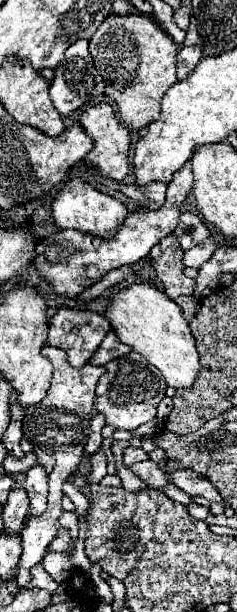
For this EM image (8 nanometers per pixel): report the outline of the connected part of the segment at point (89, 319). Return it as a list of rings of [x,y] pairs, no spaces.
[[[61,309],[49,325],[49,345],[67,351],[71,367],[83,367],[99,349],[111,323],[91,311]]]

